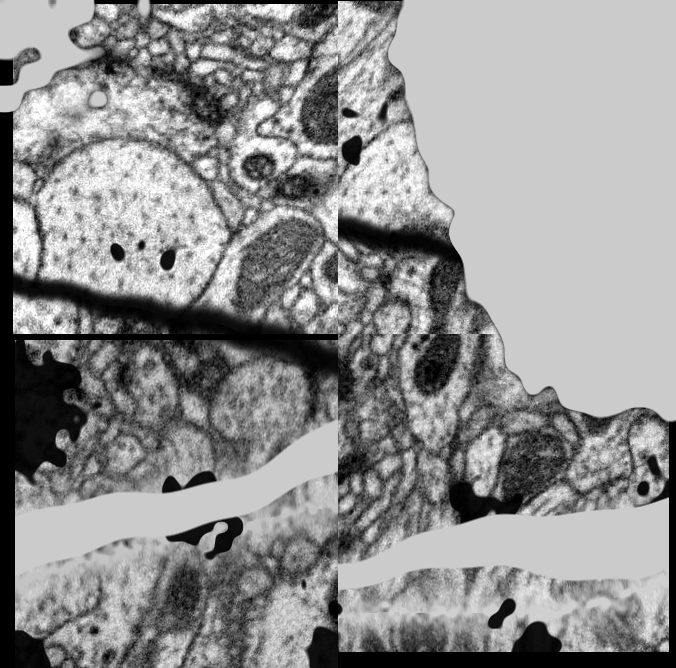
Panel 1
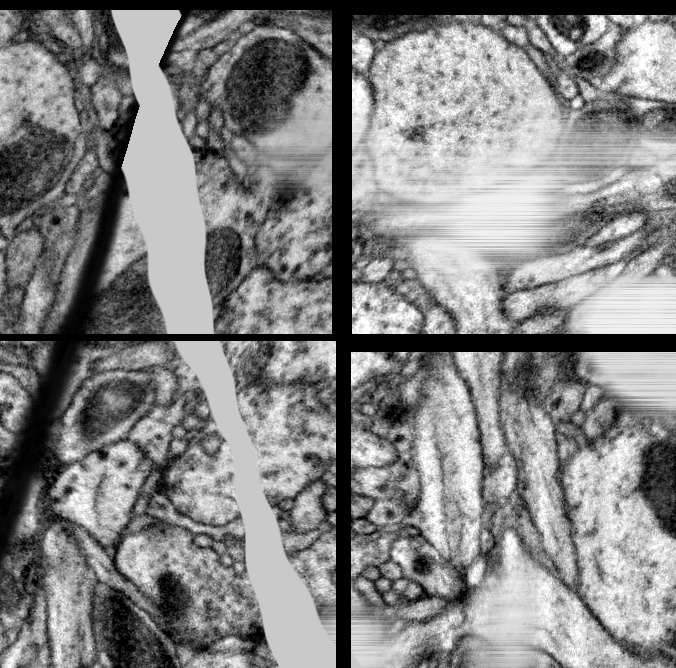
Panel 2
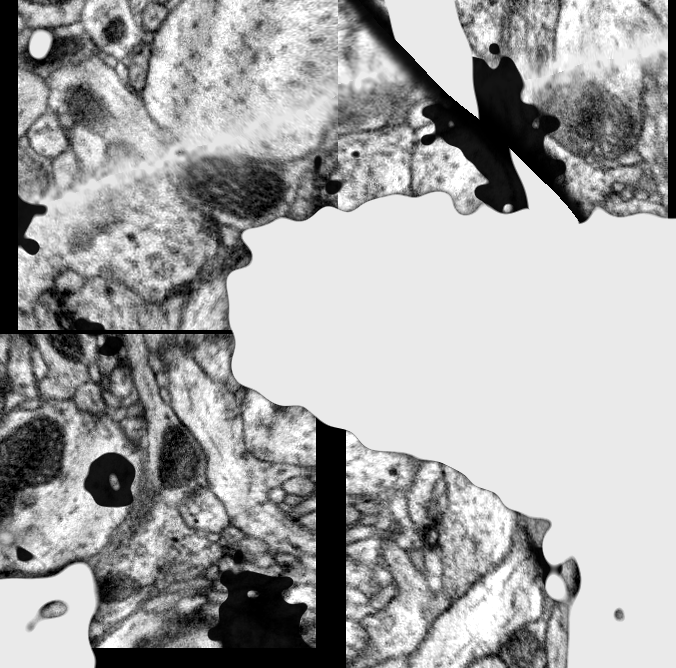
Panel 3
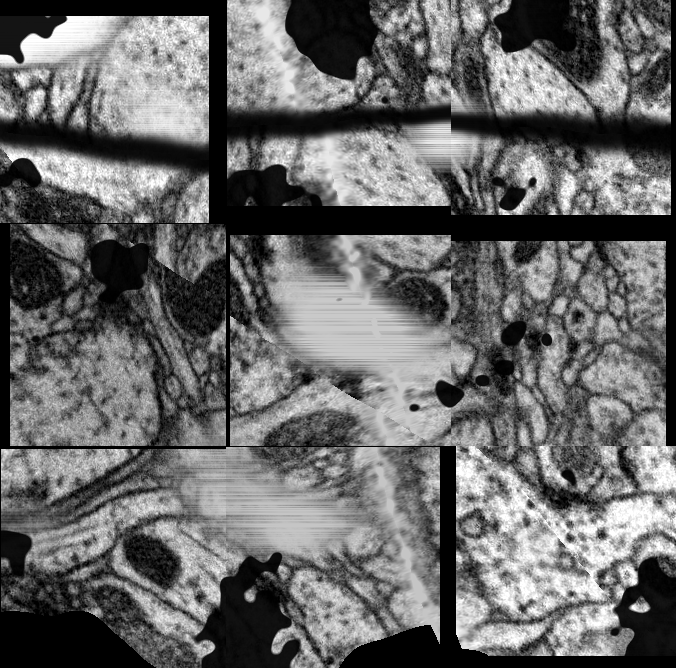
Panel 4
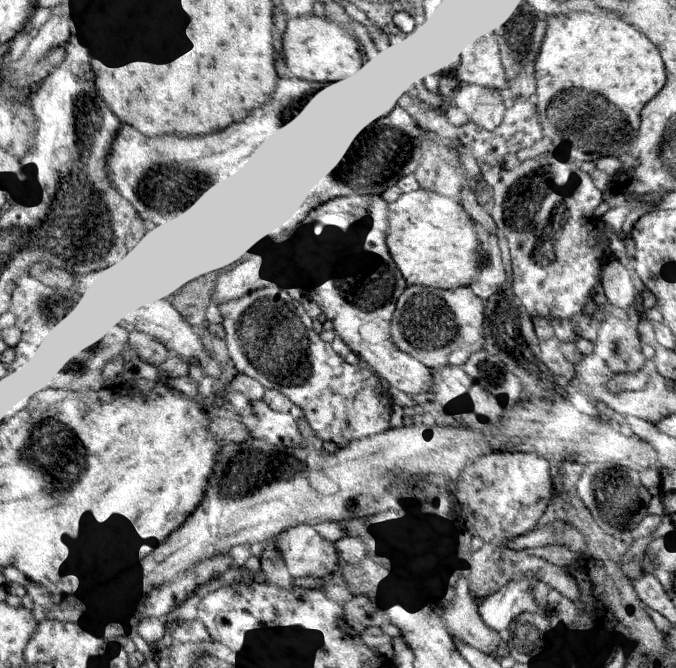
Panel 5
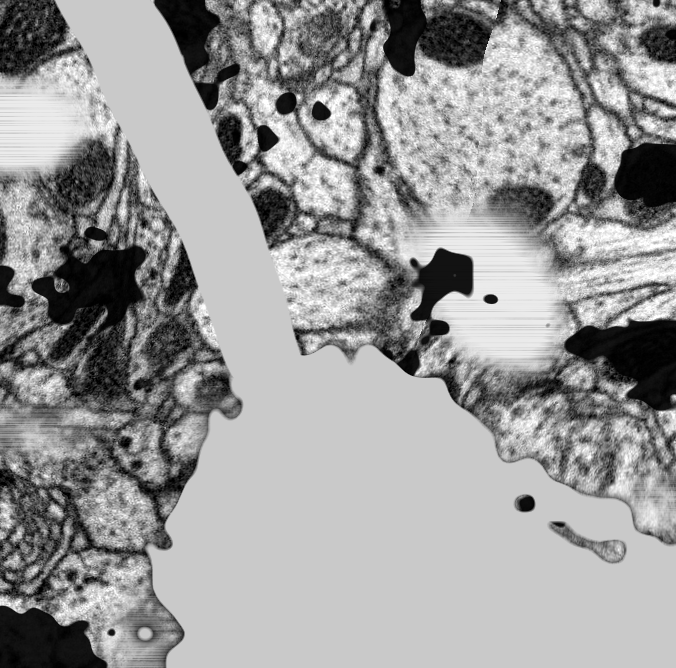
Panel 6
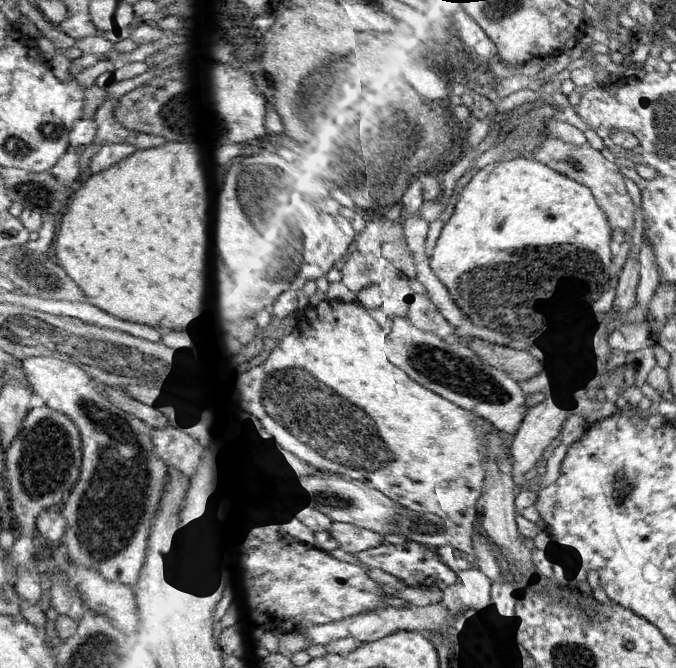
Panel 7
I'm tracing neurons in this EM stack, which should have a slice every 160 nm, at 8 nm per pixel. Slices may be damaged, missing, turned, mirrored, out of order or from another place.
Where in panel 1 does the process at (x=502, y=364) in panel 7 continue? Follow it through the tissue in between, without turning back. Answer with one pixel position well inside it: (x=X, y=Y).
(x=390, y=323)

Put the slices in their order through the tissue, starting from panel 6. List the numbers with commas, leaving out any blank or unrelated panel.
6, 4, 5, 3, 1, 2, 7

